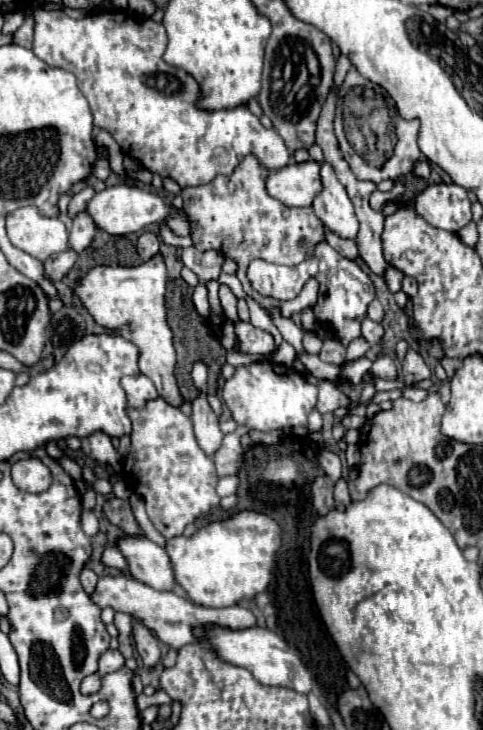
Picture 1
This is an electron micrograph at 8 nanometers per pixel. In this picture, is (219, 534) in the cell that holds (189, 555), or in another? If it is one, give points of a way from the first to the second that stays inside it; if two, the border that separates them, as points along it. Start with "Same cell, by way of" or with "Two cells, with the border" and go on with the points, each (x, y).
Same cell, by way of (203, 545)

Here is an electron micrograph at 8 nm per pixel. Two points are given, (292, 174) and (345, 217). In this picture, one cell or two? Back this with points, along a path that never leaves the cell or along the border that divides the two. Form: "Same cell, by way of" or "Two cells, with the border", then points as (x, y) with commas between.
Two cells, with the border (312, 206), (313, 201), (317, 198), (317, 195), (320, 195), (321, 191), (324, 191), (324, 183), (322, 182), (321, 177), (322, 162)

